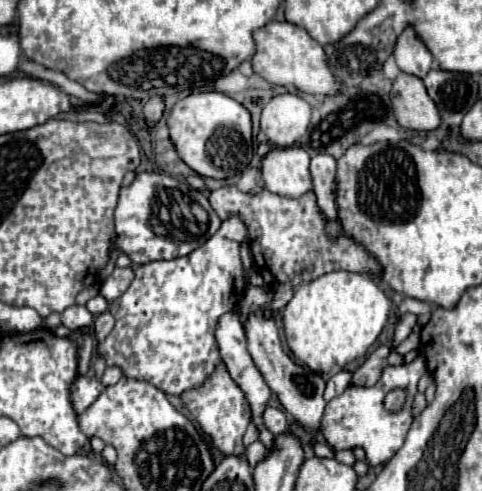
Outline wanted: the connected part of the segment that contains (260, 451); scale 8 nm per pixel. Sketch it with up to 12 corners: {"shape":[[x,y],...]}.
{"shape":[[260,440],[246,448],[250,468],[254,468],[264,456],[266,446]]}

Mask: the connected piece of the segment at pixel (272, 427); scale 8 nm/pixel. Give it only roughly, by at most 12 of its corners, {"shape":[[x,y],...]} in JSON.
{"shape":[[266,406],[262,424],[272,434],[288,428],[286,414],[280,408]]}

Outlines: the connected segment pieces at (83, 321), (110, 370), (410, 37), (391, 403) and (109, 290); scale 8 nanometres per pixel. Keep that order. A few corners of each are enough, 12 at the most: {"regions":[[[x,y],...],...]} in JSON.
{"regions":[[[68,306],[62,324],[70,330],[90,326],[94,316],[86,306]],[[108,366],[102,376],[104,386],[116,384],[124,376],[122,368]],[[404,30],[394,48],[402,72],[424,78],[432,54],[414,34]],[[400,388],[386,396],[386,408],[398,410],[400,401],[406,400],[406,392]],[[114,268],[100,294],[114,302],[134,280],[132,268]]]}

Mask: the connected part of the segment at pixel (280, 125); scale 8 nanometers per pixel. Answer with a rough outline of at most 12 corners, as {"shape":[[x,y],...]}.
{"shape":[[280,94],[264,106],[260,128],[288,148],[306,132],[310,104]]}

